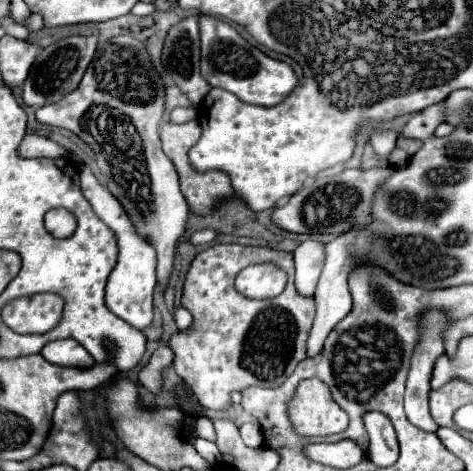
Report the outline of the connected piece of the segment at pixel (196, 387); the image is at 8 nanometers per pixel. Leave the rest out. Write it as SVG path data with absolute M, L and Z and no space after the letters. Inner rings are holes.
M215 244L207 250L199 252L187 272L183 284L183 298L181 304L193 314L193 328L183 330L171 336L169 348L173 350L173 366L181 380L189 386L197 402L211 410L227 410L231 406L231 392L243 392L249 386L257 388L275 388L285 382L285 378L295 370L295 366L307 356L305 346L309 338L309 330L315 318L315 304L313 298L299 296L293 284L293 254L279 252L271 248L259 246L239 246L239 244ZM249 264L273 264L287 272L287 286L285 290L273 300L251 300L241 296L233 280L235 276L247 268Z

